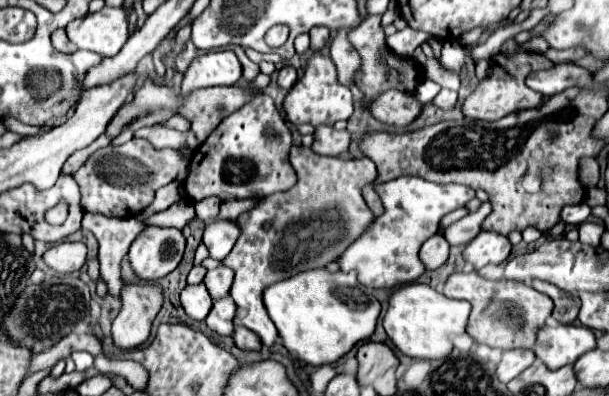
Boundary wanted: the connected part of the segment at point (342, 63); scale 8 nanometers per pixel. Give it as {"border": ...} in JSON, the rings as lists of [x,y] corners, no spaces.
{"border":[[[340,29],[336,31],[332,43],[330,43],[330,57],[338,69],[338,83],[352,87],[356,73],[360,71],[362,63],[360,63],[360,55],[358,51],[352,47],[352,43],[348,41],[348,33],[352,29]]]}

